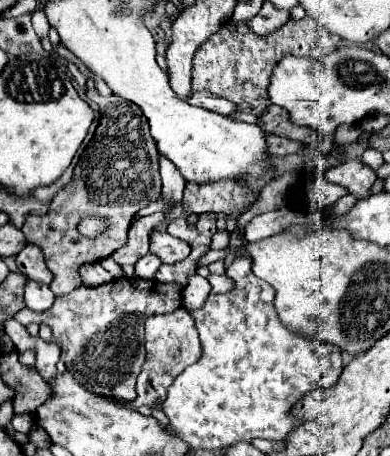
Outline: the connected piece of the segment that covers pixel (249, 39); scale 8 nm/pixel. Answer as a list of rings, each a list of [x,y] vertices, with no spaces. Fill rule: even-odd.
[[[303,17],[299,21],[287,21],[279,31],[259,37],[245,23],[235,27],[223,25],[219,33],[211,35],[195,53],[193,57],[193,69],[191,69],[191,85],[195,91],[209,91],[217,97],[229,99],[237,103],[237,111],[261,115],[269,103],[267,97],[267,85],[269,75],[275,67],[275,63],[283,55],[297,55],[297,57],[311,57],[317,59],[321,55],[327,55],[329,51],[337,49],[339,37],[329,33],[325,27],[315,23],[311,17]]]

